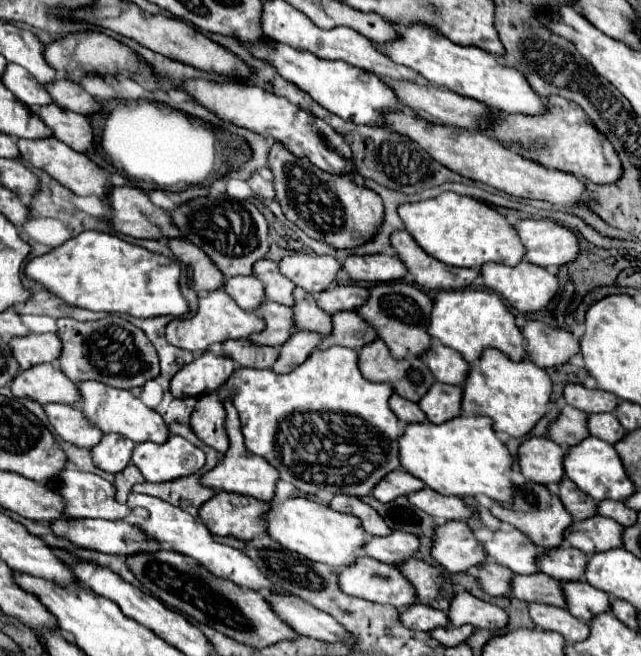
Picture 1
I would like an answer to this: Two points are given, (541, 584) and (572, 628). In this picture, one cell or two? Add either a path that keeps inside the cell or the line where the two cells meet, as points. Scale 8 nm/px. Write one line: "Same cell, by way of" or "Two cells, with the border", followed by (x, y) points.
Two cells, with the border (528, 603), (538, 602), (539, 604), (550, 604), (551, 606), (558, 606), (559, 608), (564, 607)

